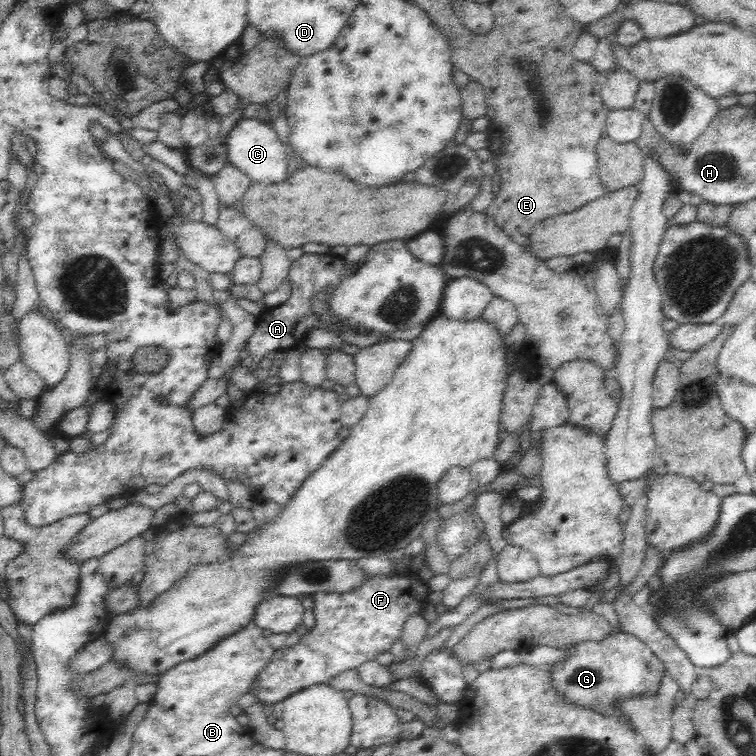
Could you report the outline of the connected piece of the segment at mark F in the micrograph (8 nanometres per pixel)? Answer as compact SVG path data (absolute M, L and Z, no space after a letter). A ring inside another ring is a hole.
M407 572L396 575L366 575L357 587L346 592L315 592L310 596L313 600L314 626L300 637L298 644L291 648L284 646L275 652L251 691L264 704L280 702L288 695L300 692L302 688L308 688L312 684L328 683L334 676L346 670L357 670L366 662L374 661L380 654L390 653L391 647L401 640L402 629L408 618L412 618L414 614L420 615L425 604L435 599L426 582L416 573Z

